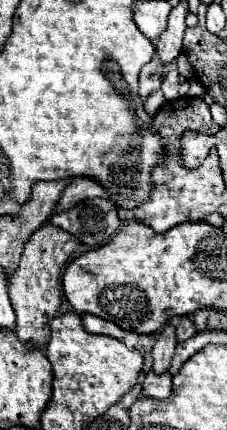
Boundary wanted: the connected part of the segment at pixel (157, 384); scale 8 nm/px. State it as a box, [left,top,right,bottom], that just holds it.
[143,372,171,400]

